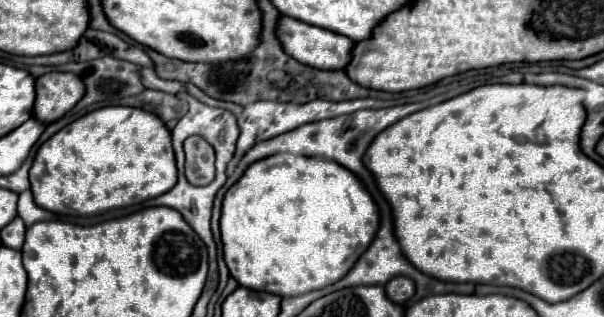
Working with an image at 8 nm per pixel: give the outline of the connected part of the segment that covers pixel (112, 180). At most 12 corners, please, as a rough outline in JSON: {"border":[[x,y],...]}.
{"border":[[102,107],[40,145],[34,201],[98,215],[170,191],[162,119]]}

